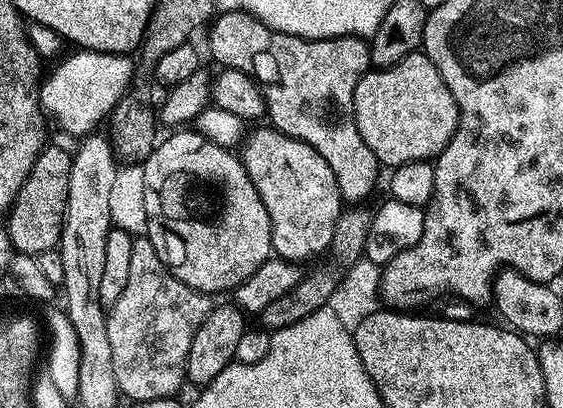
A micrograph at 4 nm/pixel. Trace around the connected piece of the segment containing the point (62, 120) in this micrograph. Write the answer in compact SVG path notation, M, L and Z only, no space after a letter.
M84 49L74 50L74 55L69 55L45 80L39 83L39 102L42 112L50 120L53 119L69 135L79 135L85 137L92 132L96 132L103 123L103 120L113 112L113 107L121 100L126 91L134 82L133 67L135 63L128 54L112 55L106 51L87 51Z

